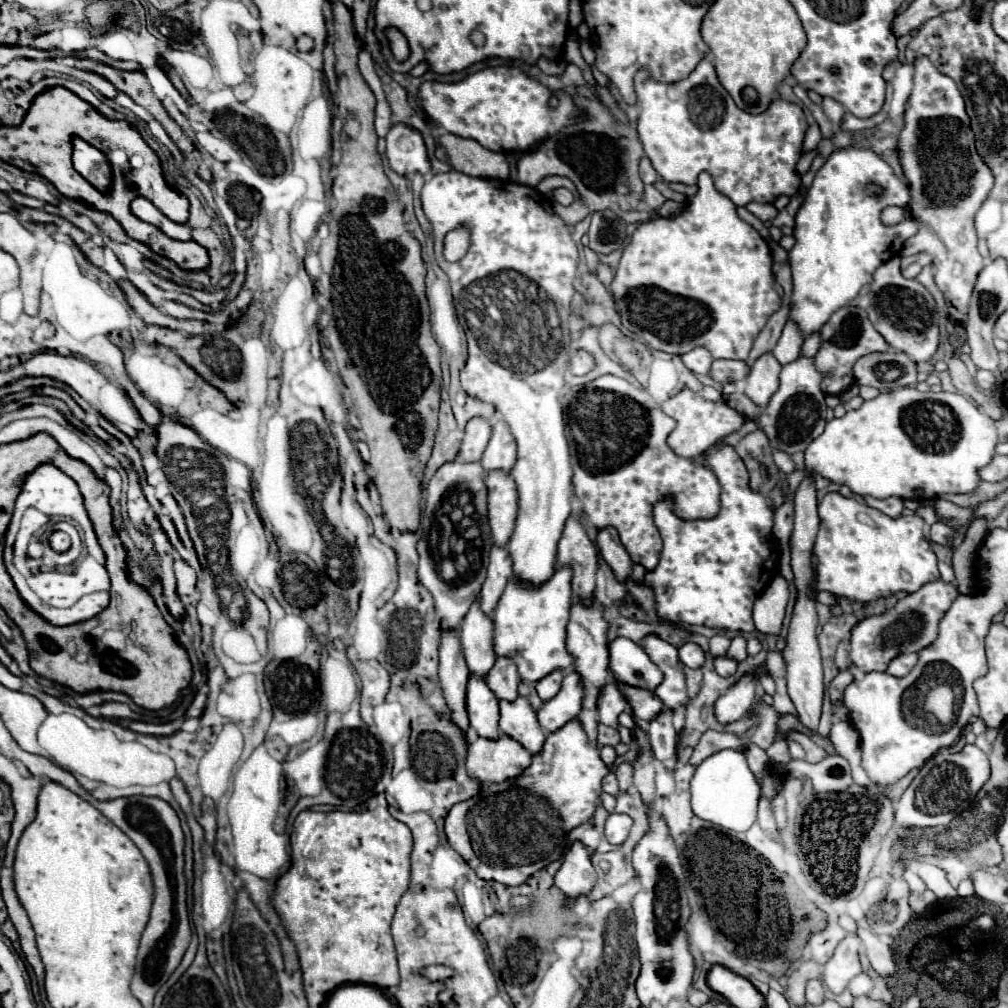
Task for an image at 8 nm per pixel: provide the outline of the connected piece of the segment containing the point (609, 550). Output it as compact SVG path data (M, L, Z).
M613 526L601 528L597 532L597 548L601 552L601 556L605 558L605 562L613 568L615 576L619 580L627 580L631 576L631 558L625 550L625 546L619 540L619 534Z

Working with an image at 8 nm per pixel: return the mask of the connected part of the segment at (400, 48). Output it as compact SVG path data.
M393 26L385 28L385 34L387 34L387 40L389 40L389 46L391 46L391 52L395 56L397 62L403 62L409 58L409 42L407 38Z

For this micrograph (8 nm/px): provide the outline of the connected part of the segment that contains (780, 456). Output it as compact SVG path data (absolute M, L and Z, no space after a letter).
M775 452L775 454L773 454L773 460L775 460L777 468L779 468L779 470L781 470L785 476L791 476L791 474L793 474L795 464L793 464L791 456L785 456L783 452Z

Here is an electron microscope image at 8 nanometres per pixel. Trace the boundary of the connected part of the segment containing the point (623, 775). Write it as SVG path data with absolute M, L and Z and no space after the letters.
M621 764L617 770L617 782L619 782L619 790L621 792L629 792L633 788L633 766L629 764Z

